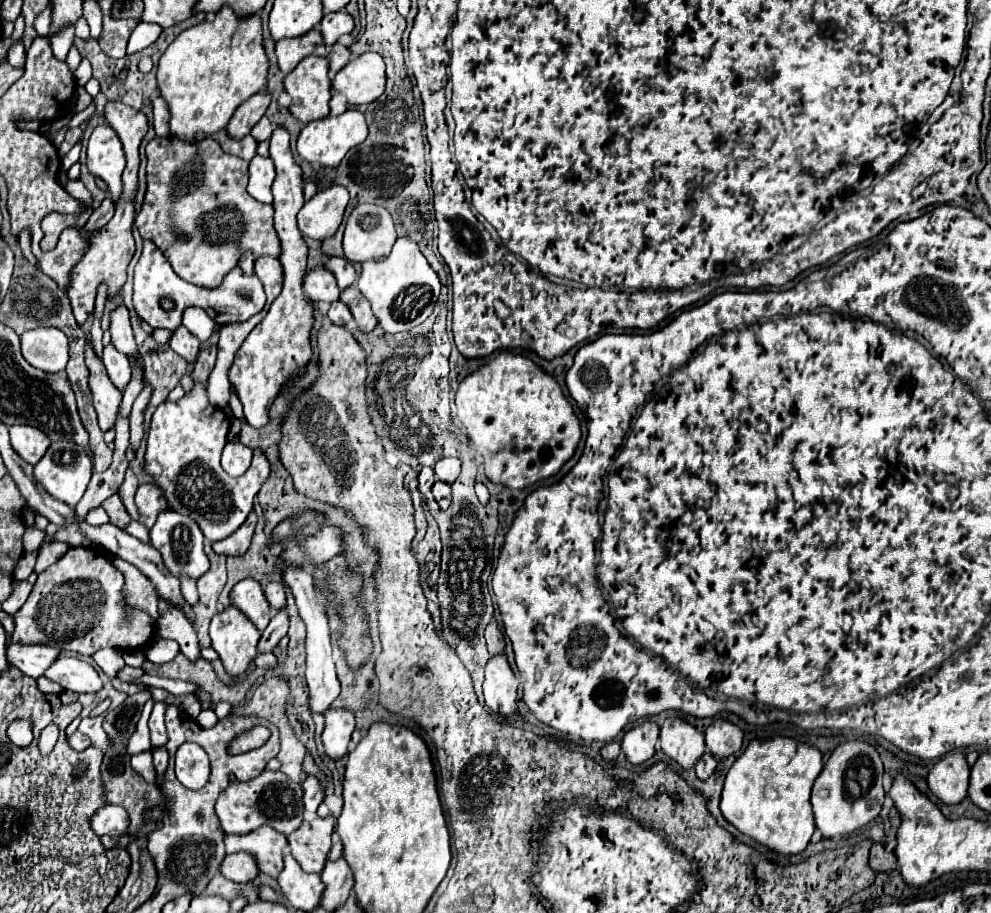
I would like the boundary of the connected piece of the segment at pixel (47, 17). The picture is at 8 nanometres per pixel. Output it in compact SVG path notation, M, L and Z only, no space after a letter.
M45 9L37 19L35 19L35 31L37 35L48 35L51 26L51 11Z

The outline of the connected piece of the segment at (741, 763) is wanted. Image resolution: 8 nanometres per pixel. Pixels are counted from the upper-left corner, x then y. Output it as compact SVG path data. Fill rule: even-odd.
M787 737L753 741L725 777L721 813L735 829L755 839L759 845L779 855L797 855L809 845L815 831L809 797L821 769L823 755L805 743Z

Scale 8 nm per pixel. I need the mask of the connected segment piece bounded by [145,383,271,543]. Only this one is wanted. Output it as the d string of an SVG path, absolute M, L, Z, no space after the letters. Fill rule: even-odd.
M195 383L193 391L189 395L185 395L181 401L177 403L161 403L149 423L149 433L147 433L147 453L145 453L145 471L155 479L155 483L161 487L167 505L171 509L175 509L181 515L191 517L203 531L205 539L215 543L221 541L223 537L229 537L231 533L235 533L235 529L239 529L243 525L243 521L247 519L249 511L253 509L253 501L255 495L259 493L261 485L267 481L271 467L269 461L265 457L265 453L261 449L253 449L253 461L251 467L247 469L247 473L243 477L229 477L223 467L221 467L221 451L227 443L227 431L229 431L229 419L223 413L223 409L213 407L207 401L207 393L205 393L205 385Z

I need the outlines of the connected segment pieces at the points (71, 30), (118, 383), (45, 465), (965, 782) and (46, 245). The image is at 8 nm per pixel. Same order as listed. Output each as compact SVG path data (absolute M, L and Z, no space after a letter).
M67 25L65 29L59 29L57 35L53 35L53 39L51 39L53 55L55 55L57 59L65 59L69 47L73 45L73 39L75 39L75 27Z
M109 343L103 351L103 363L105 363L107 375L113 381L113 385L123 391L125 385L129 383L129 379L131 379L131 367L129 367L127 357L121 351L117 351L113 347L113 343Z
M57 441L57 443L49 445L43 459L33 467L33 475L51 497L75 507L81 501L81 497L89 485L91 469L93 469L93 465L91 465L87 453L83 449L79 449L79 445L69 443L69 441Z
M947 753L929 771L927 785L931 793L947 805L955 805L965 799L969 787L969 765L965 761L965 755Z
M87 207L87 211L81 215L81 217L71 217L71 215L63 215L57 212L52 212L43 217L41 221L41 229L45 233L45 237L42 238L40 242L40 247L44 251L53 250L59 240L61 231L67 227L67 225L75 225L77 229L83 227L83 223L87 221L91 209Z

